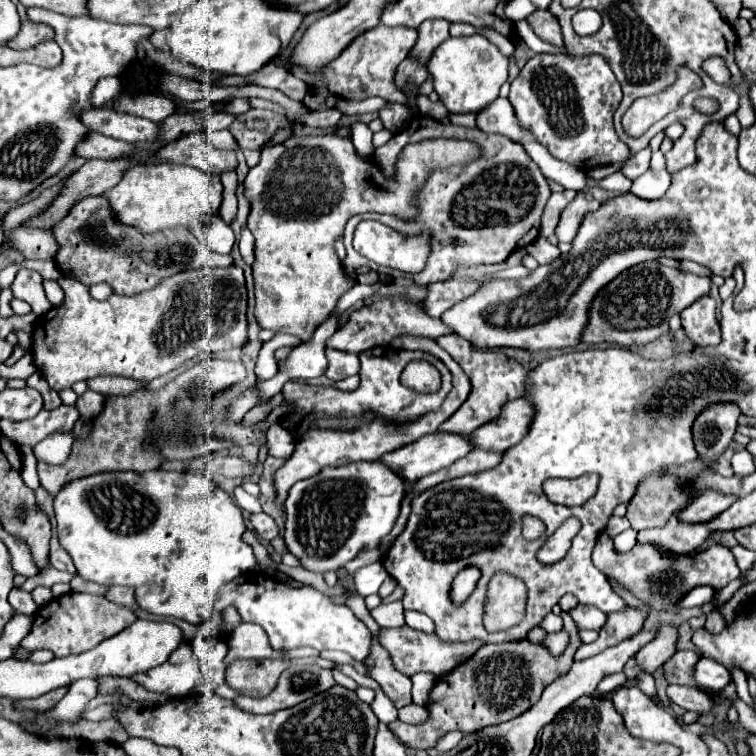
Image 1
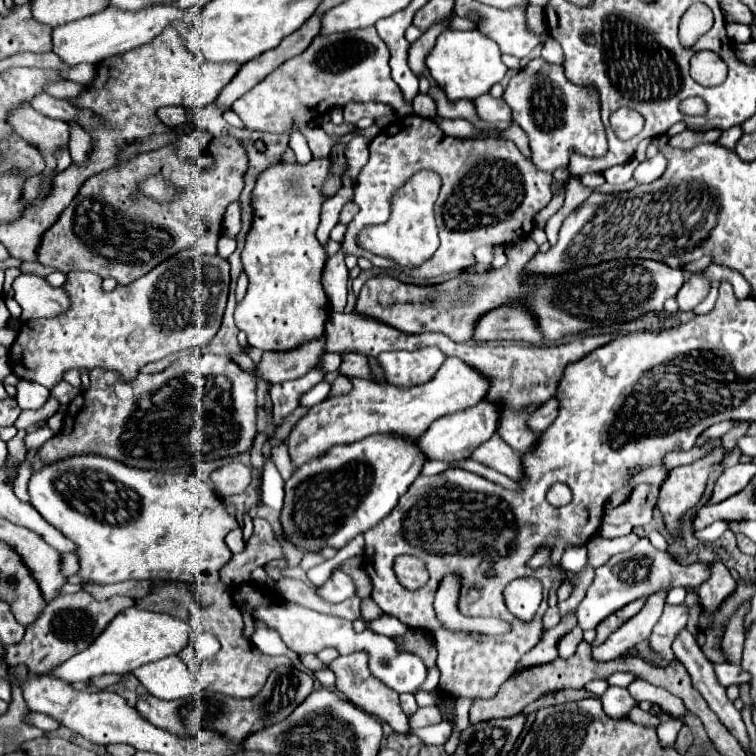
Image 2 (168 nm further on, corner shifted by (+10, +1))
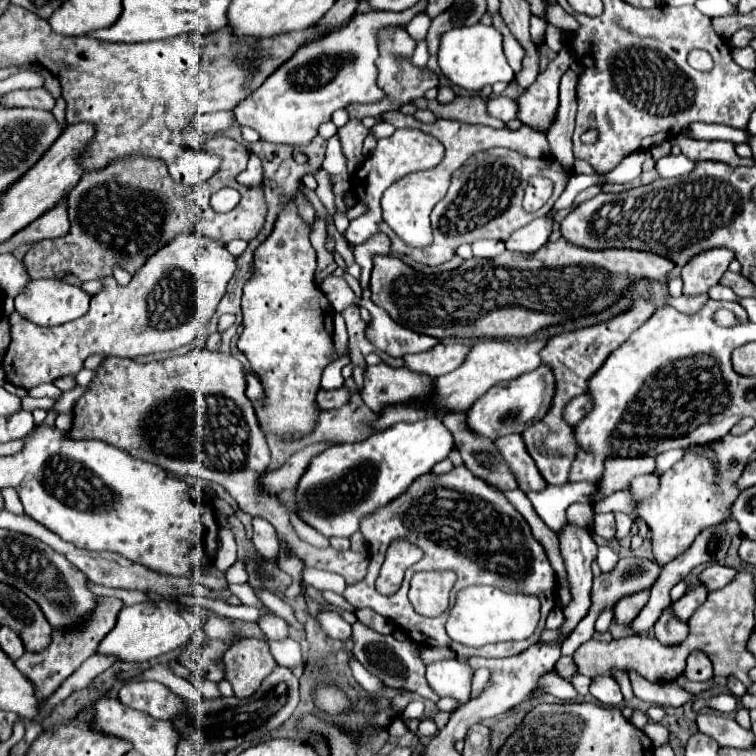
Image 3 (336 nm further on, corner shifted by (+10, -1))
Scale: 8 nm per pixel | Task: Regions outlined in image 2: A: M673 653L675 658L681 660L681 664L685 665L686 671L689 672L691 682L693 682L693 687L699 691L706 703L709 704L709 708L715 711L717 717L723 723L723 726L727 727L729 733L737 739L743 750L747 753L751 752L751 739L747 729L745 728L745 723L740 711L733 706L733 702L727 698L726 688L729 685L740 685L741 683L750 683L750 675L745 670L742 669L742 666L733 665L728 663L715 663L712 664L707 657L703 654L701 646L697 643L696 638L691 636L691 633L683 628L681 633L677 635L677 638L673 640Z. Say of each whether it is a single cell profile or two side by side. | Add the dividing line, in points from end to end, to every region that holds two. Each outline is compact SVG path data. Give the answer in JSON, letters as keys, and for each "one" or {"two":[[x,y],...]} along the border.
{"A":{"two":[[713,664],[713,674],[716,680],[725,688]]}}

